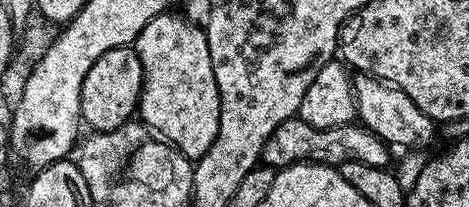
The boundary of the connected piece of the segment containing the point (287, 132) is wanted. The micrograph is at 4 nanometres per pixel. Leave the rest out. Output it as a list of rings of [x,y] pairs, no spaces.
[[[299,117],[283,121],[267,137],[263,145],[261,163],[266,167],[280,169],[290,167],[293,163],[322,163],[325,167],[340,168],[343,163],[363,161],[363,165],[389,167],[390,144],[385,143],[375,133],[371,133],[360,122],[354,121],[347,125],[335,125],[335,129],[315,129],[315,125],[307,125]]]

